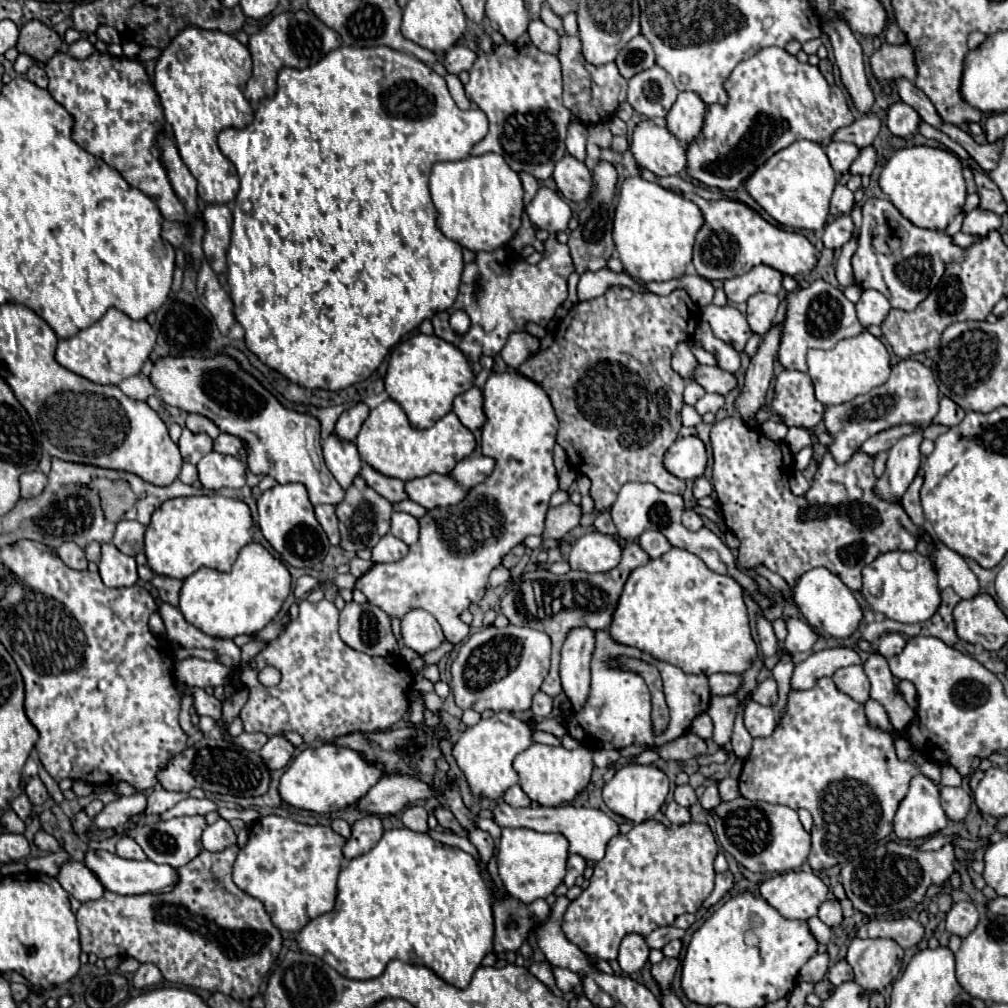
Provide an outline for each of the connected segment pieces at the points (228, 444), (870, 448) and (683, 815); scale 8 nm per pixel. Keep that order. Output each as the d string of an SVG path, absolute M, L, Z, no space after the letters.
M221 433L215 439L215 451L231 455L231 457L241 459L241 461L247 459L247 449L243 449L243 441L239 441L239 437L231 437L229 433Z
M913 425L891 427L891 429L887 429L887 431L881 431L881 433L869 437L869 439L859 447L859 451L861 451L861 453L867 453L867 455L871 455L871 457L875 457L879 451L889 451L889 447L891 447L899 437L909 435L909 433L913 433L913 431L915 431Z
M675 801L667 803L665 807L665 817L673 823L673 825L683 825L683 823L689 823L689 809L677 805Z

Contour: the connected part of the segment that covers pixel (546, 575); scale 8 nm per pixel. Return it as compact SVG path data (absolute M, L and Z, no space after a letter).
M627 543L623 549L621 563L607 571L607 573L585 573L585 571L569 571L565 575L553 575L547 569L537 569L523 573L519 581L515 581L507 593L501 597L501 613L513 623L513 625L527 625L531 629L545 631L551 637L553 653L551 653L551 671L545 677L541 691L557 697L561 695L561 679L559 679L559 653L561 645L567 639L567 633L573 627L587 625L591 631L607 629L613 621L613 613L617 609L617 601L621 597L623 585L629 577L629 573L649 561L649 555L635 543Z

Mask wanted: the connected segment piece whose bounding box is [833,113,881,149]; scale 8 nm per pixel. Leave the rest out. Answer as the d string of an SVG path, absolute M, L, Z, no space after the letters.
M875 113L863 115L861 119L855 119L849 127L841 127L833 133L833 141L845 141L845 143L853 143L859 149L867 147L873 143L873 139L879 133L879 125L881 121L875 117Z

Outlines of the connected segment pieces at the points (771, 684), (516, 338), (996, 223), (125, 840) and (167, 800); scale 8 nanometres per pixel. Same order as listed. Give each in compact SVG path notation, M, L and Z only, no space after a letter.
M765 679L753 691L753 701L761 705L775 705L777 703L777 683L775 679Z
M513 333L507 345L503 347L501 357L509 367L517 369L533 351L537 351L537 347L539 347L539 339L531 337L529 333Z
M977 207L977 209L967 213L961 231L985 237L989 231L999 229L999 227L1001 227L1001 217L997 213L991 213L991 211L985 211L985 209Z
M121 837L117 841L117 855L123 857L123 859L139 859L139 861L145 859L143 849L133 839L129 839L129 837Z
M155 787L149 793L149 797L147 797L147 809L145 809L145 813L147 815L161 815L167 809L175 807L181 799L187 799L187 797L189 797L187 793L175 793L175 791L167 791L163 787Z

